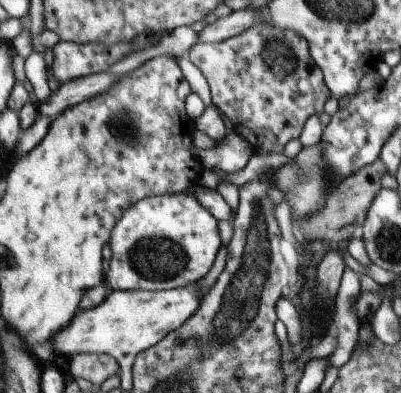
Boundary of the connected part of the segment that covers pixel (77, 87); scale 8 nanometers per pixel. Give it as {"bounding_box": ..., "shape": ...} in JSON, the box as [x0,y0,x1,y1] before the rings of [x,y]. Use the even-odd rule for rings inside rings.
{"bounding_box":[37,72,120,120],"shape":[[[104,72],[63,82],[57,92],[52,91],[44,102],[38,102],[37,111],[40,116],[54,120],[57,115],[71,106],[102,94],[114,85],[119,78],[120,76]]]}

